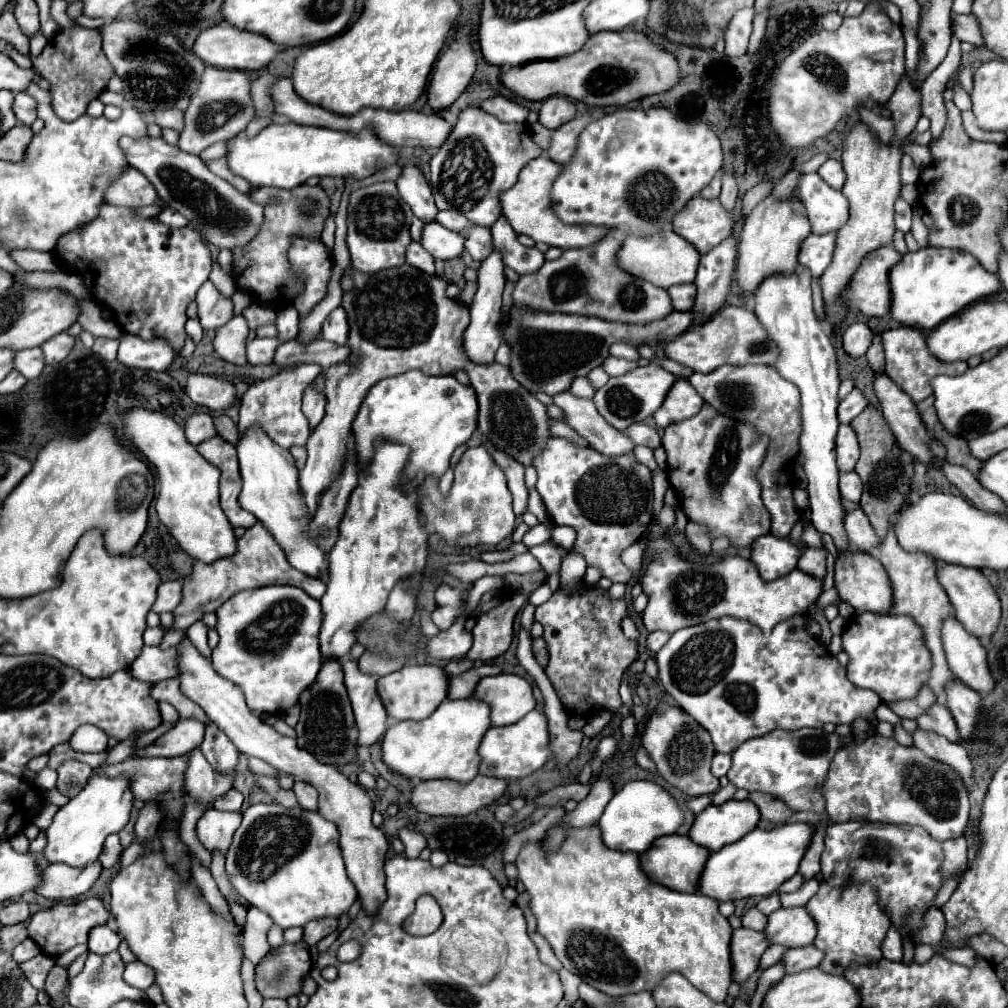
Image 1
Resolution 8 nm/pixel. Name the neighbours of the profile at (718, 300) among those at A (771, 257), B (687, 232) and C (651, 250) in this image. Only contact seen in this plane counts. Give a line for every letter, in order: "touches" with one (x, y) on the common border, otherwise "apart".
A: touches (734, 263)
B: touches (717, 244)
C: touches (697, 268)

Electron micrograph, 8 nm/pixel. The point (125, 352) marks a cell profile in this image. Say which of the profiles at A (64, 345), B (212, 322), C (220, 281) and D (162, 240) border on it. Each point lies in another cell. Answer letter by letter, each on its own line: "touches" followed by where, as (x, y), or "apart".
A: apart
B: apart
C: apart
D: touches (152, 338)

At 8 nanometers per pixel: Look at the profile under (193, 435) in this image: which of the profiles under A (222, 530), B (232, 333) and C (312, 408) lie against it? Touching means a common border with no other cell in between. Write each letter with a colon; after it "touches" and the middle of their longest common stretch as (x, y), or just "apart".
A: touches (187, 439)
B: apart
C: apart

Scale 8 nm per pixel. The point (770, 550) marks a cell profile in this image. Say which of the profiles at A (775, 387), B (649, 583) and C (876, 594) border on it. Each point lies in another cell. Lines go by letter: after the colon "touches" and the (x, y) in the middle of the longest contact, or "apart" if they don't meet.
A: touches (777, 536)
B: touches (766, 579)
C: apart

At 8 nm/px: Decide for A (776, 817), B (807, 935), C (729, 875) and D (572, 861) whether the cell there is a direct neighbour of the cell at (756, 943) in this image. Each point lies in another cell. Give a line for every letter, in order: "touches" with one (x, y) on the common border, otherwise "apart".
A: apart
B: touches (766, 937)
C: apart
D: touches (729, 956)

